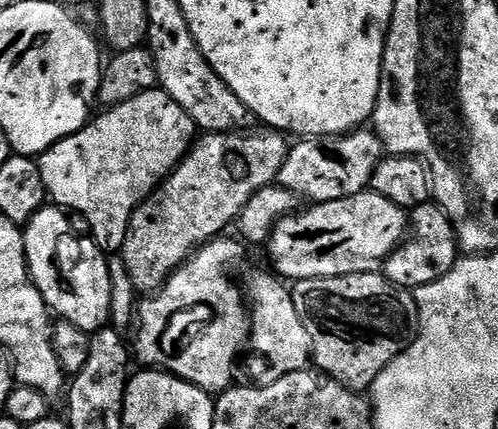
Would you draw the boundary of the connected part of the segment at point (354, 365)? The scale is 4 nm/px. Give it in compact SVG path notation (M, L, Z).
M379 272L301 280L294 283L291 299L309 331L314 365L356 392L370 391L373 380L419 333L414 293L394 286Z

